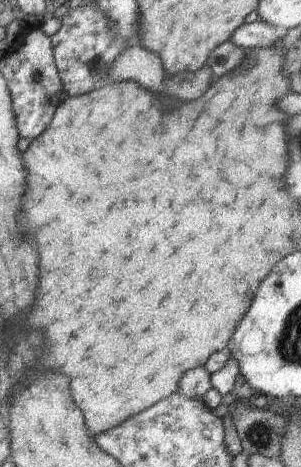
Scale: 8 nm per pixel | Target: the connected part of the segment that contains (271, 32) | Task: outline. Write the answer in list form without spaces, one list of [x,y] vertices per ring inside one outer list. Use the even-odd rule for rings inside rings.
[[[256,21],[244,23],[238,27],[231,34],[229,41],[244,50],[264,48],[279,44],[283,33],[285,33],[283,29],[276,28],[264,21]]]

